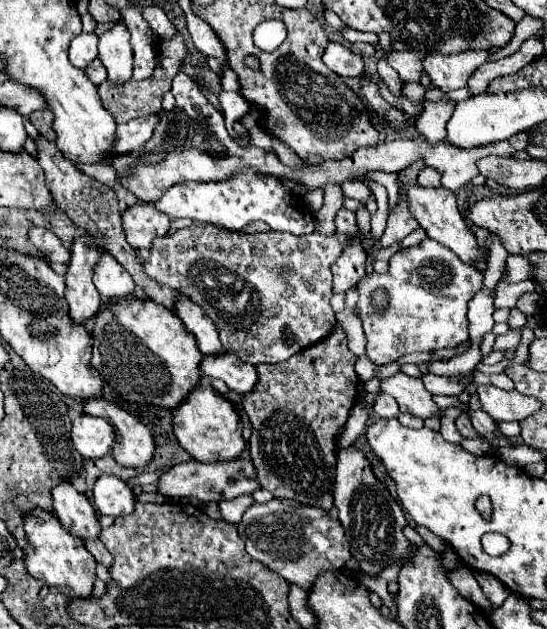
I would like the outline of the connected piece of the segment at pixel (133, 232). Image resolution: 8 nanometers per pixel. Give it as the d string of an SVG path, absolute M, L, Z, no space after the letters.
M149 202L129 206L121 218L125 238L135 250L149 250L155 236L165 236L169 232L169 216L159 212Z

